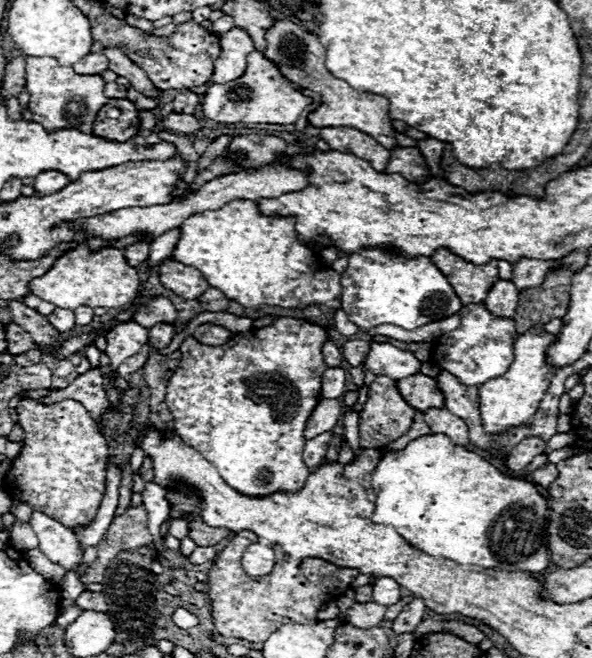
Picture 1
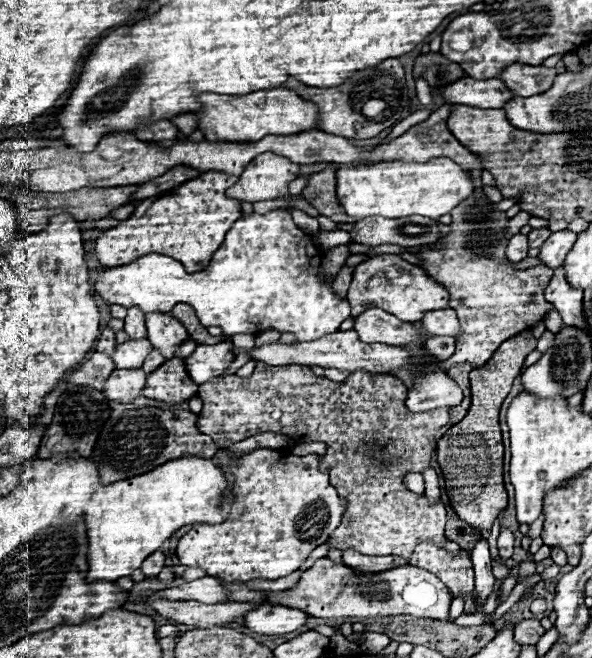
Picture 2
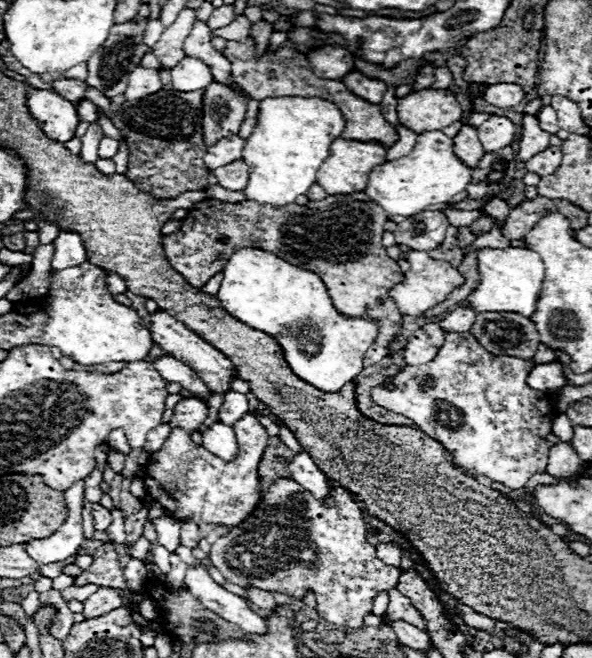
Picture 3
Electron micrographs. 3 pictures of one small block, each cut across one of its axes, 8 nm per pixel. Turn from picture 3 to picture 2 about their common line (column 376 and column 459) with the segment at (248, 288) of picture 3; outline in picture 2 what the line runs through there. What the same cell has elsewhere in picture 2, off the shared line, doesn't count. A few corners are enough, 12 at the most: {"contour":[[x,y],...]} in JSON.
{"contour":[[452,308],[426,312],[420,322],[430,336],[460,336]]}

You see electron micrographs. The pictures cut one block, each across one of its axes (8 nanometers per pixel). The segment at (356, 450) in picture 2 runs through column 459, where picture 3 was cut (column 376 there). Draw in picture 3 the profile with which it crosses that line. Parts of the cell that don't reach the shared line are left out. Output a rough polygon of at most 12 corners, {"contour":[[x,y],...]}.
{"contour":[[394,542],[376,546],[382,562],[400,566],[400,548]]}

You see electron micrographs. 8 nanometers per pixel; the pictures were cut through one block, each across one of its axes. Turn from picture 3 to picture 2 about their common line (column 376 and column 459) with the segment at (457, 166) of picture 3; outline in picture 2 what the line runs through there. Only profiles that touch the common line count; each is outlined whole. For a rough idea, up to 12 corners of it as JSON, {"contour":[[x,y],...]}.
{"contour":[[452,160],[336,174],[356,218],[438,220],[474,190]]}

